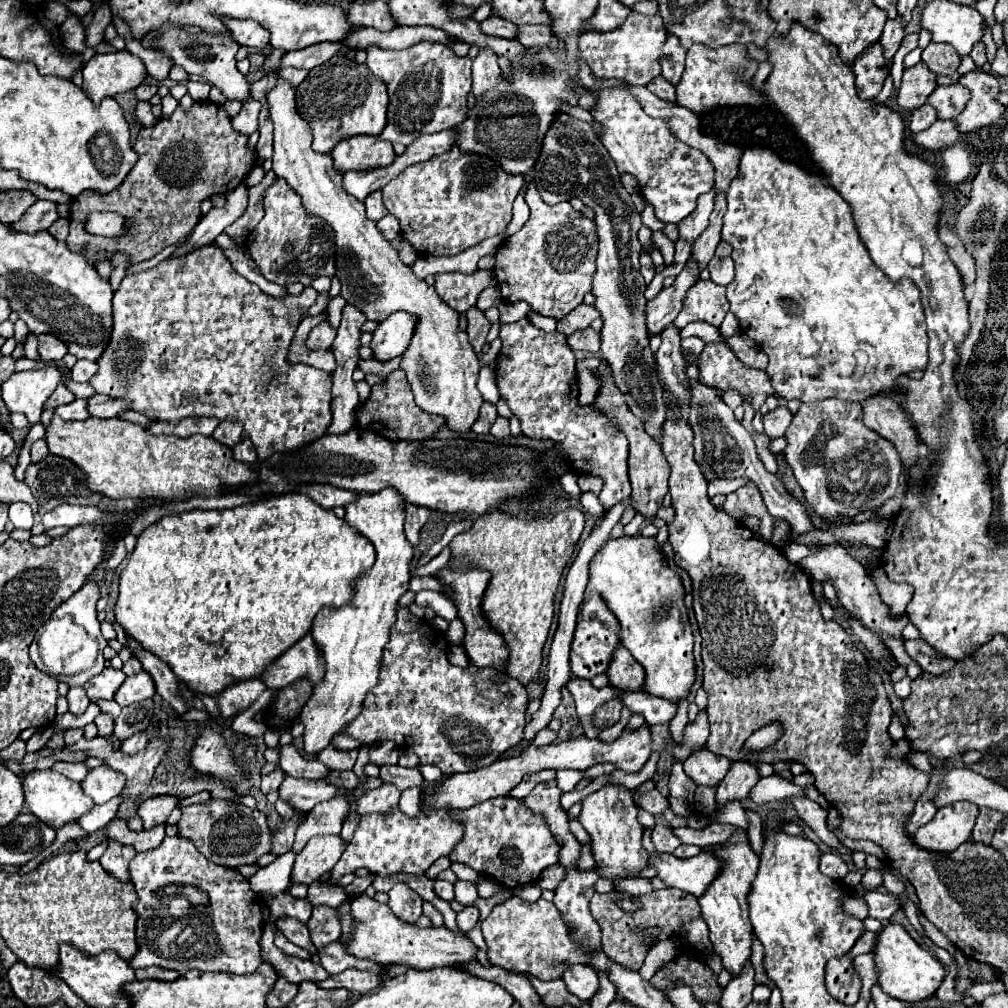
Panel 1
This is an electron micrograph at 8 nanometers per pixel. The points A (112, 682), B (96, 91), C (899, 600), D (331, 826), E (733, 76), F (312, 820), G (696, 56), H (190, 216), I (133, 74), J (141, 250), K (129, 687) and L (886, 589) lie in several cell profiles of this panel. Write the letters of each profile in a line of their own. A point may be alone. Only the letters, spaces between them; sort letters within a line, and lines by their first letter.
A
B I
C L
D F
E G
H J
K

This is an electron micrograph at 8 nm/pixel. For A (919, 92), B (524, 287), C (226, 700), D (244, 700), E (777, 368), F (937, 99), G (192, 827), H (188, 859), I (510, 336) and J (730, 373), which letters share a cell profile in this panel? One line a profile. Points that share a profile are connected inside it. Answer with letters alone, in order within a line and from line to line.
A
B
C D
E
F
G
H
I
J

